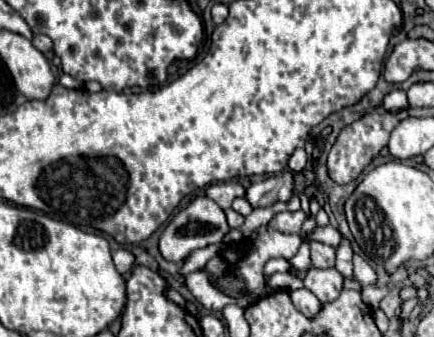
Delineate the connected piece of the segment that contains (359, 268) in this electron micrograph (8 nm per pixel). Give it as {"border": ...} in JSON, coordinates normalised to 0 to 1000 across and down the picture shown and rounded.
{"border":[[[827,757],[813,763],[813,780],[818,780],[818,828],[832,840],[832,852],[846,852],[846,846],[864,846],[869,840],[869,810],[864,798]]]}

